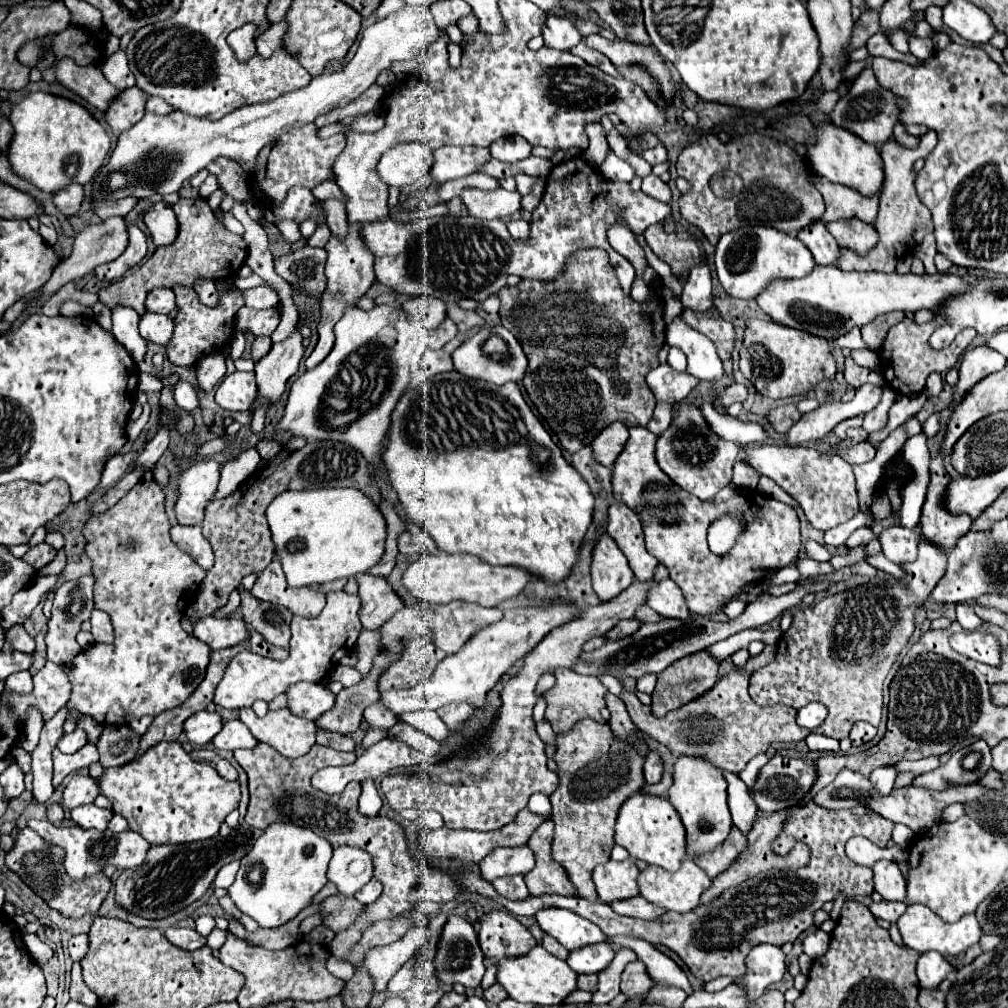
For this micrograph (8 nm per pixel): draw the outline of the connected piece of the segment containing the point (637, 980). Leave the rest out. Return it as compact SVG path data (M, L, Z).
M633 961L625 967L621 977L621 991L627 997L639 997L647 995L653 987L653 979L649 979L649 973L641 961Z

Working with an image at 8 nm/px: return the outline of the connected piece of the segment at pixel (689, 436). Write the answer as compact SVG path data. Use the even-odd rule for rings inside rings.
M681 401L669 429L657 439L657 463L681 489L689 491L701 501L713 499L723 487L731 483L733 463L739 457L739 445L719 439L705 423L701 409L689 401Z

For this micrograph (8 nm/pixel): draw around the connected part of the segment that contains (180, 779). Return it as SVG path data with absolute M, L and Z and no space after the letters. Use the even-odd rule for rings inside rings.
M179 741L157 743L141 759L115 769L105 769L99 789L113 803L113 811L129 821L129 829L143 835L151 845L191 843L217 837L221 823L233 809L237 809L241 799L237 781L225 781L211 765L193 761Z

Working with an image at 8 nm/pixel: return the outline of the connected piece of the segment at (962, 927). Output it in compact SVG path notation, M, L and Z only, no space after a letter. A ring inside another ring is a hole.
M915 903L915 905L909 905L907 911L899 917L897 921L897 927L901 931L901 937L905 941L907 947L919 951L919 953L927 953L927 951L937 951L941 955L961 955L965 953L967 947L979 943L981 939L981 927L975 919L975 915L963 915L959 921L955 923L945 923L939 915L935 915L929 907L921 905L921 903Z

